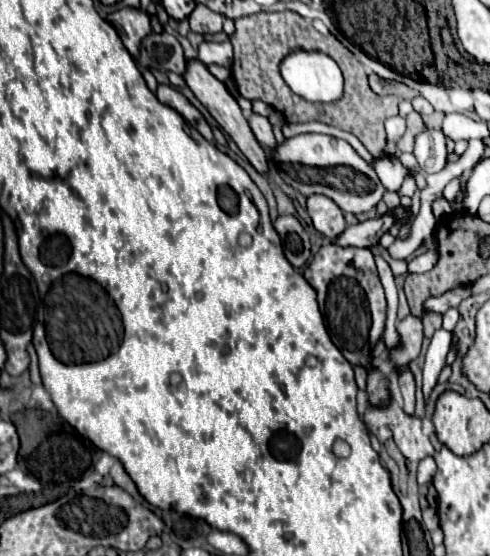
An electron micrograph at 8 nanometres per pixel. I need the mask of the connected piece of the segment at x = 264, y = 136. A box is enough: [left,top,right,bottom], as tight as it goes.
[249,114,275,148]

